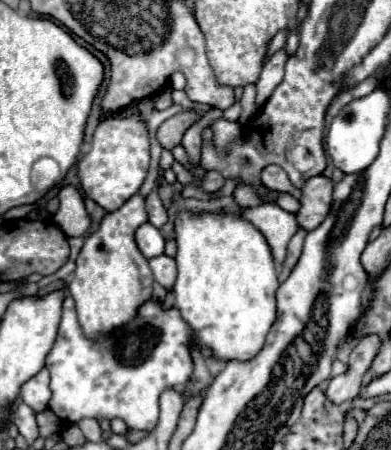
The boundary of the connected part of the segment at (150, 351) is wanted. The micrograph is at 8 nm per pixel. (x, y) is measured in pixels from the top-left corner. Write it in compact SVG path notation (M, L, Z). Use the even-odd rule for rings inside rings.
M67 294L63 302L63 318L59 326L57 340L47 354L47 368L51 372L51 400L49 408L57 414L57 418L65 424L77 424L83 418L93 418L97 422L121 418L129 430L145 430L151 432L157 426L157 400L165 388L173 388L183 394L189 376L193 374L193 358L191 344L197 342L197 336L189 324L181 318L177 308L163 308L159 300L147 300L137 316L125 326L103 332L95 338L87 338L77 322L77 312L73 308L73 298Z

